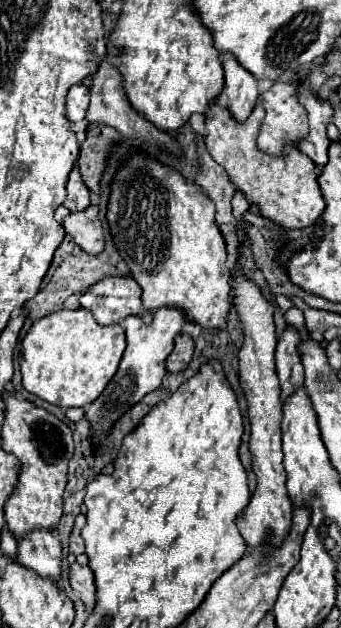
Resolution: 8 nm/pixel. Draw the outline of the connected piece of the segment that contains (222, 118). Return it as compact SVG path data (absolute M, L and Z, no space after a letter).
M213 101L205 119L209 131L209 135L205 137L207 151L227 171L229 181L235 185L235 189L239 189L251 203L255 203L265 219L271 219L273 223L281 225L287 231L307 229L321 217L325 209L325 201L317 183L319 169L297 147L289 147L287 149L289 155L285 157L261 153L257 149L255 139L263 115L265 115L263 103L257 101L249 119L245 123L237 123L231 117L231 113L219 105L219 101Z

